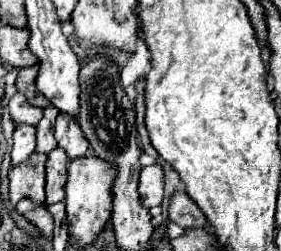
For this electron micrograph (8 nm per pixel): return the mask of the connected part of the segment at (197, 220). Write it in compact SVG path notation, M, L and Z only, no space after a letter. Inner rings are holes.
M180 187L168 205L168 219L180 227L204 227L206 225L206 217L204 213L198 209L198 205L184 193L184 189Z

